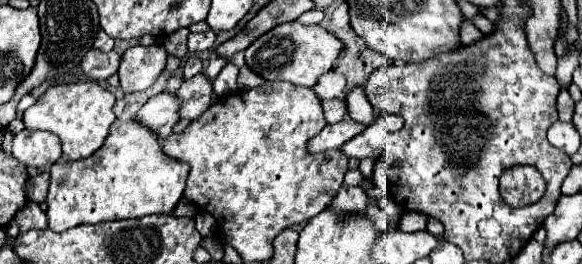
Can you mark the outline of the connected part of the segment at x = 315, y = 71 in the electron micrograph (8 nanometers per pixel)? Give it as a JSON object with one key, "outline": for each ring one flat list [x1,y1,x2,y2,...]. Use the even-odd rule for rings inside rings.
{"outline":[[294,20,280,24,254,40,246,48,246,64,264,80,288,80,292,84,312,88,322,74,332,70,340,48,342,42,334,34,324,30,320,24,304,26]]}

